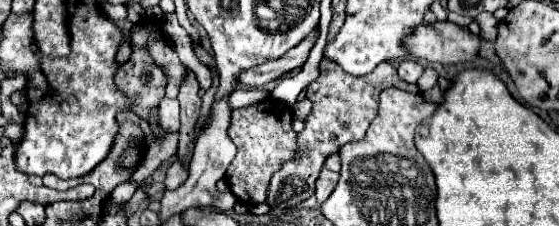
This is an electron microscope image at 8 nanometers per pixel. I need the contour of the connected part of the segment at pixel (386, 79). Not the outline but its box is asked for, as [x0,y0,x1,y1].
[266,59,418,209]

